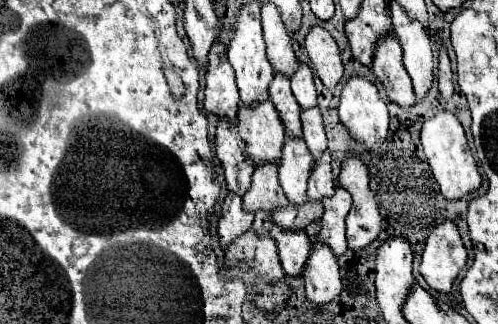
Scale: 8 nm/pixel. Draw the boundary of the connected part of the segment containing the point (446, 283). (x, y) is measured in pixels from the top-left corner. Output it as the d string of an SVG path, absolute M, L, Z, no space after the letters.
M443 221L427 237L419 271L431 289L449 293L465 261L467 251L457 225L453 221Z

